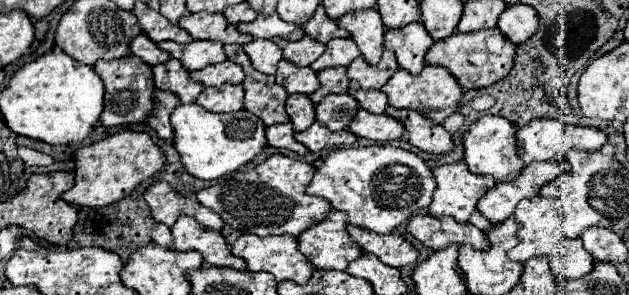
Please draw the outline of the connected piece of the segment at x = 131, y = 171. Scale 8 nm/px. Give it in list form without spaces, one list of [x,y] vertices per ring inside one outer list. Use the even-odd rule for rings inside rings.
[[[124,130],[112,134],[100,142],[90,146],[82,146],[72,152],[74,158],[74,186],[62,194],[62,200],[70,202],[72,206],[108,206],[124,196],[128,196],[140,182],[152,178],[164,166],[162,150],[152,142],[146,132],[132,132]]]

